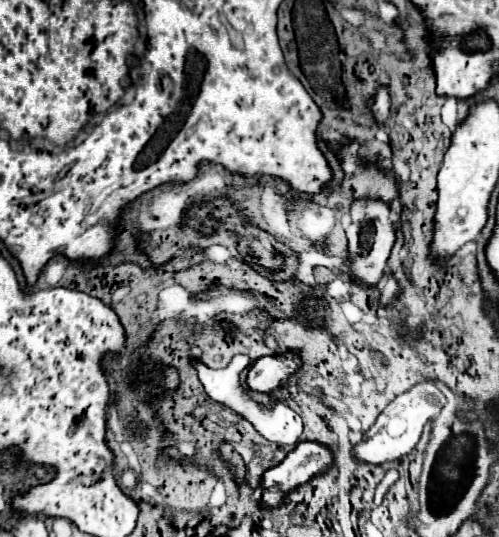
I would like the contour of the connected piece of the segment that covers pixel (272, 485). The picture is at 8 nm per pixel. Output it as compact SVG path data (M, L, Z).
M300 442L284 462L272 466L262 476L262 506L276 508L284 496L300 484L306 484L314 474L320 474L332 464L332 452L318 442Z

